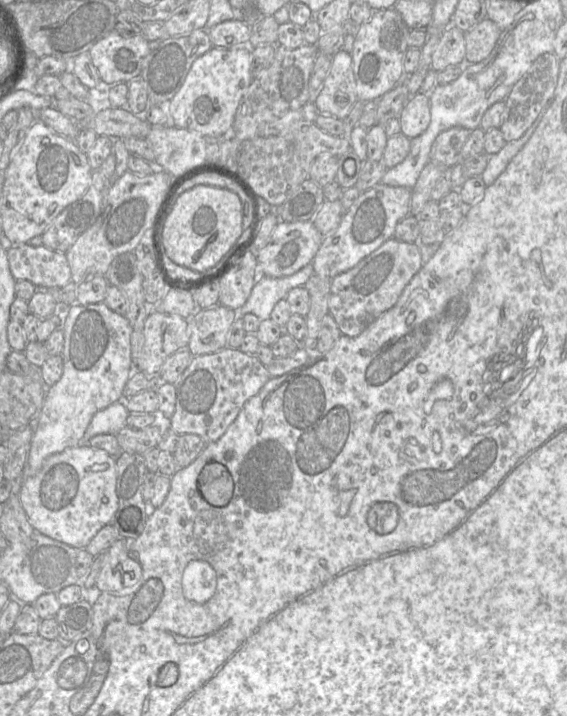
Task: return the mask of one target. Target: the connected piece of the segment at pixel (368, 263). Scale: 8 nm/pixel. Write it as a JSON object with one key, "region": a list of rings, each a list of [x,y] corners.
{"region":[[[392,237],[354,268],[332,278],[328,308],[340,332],[348,337],[361,334],[397,302],[422,266],[421,252],[415,243]]]}

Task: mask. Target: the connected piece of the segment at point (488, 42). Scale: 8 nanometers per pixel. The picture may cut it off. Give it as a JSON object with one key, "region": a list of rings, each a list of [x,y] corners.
{"region":[[[488,18],[466,31],[466,64],[475,64],[486,59],[495,47],[501,32],[497,24]]]}

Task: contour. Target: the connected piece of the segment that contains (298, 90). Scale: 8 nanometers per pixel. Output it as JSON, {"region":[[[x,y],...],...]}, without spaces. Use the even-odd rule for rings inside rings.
{"region":[[[304,43],[303,45],[301,45],[300,47],[298,47],[296,49],[288,49],[284,46],[277,45],[276,50],[275,50],[274,60],[273,60],[272,64],[266,70],[261,71],[258,75],[254,76],[253,81],[251,82],[250,86],[248,87],[244,96],[242,97],[239,105],[238,105],[235,117],[234,117],[233,126],[231,128],[231,135],[240,142],[245,141],[245,140],[251,140],[254,138],[267,138],[267,137],[258,137],[258,126],[260,124],[266,124],[267,122],[272,122],[275,119],[283,116],[289,110],[295,110],[295,109],[303,106],[307,102],[312,101],[313,95],[311,94],[311,91],[309,88],[309,81],[310,81],[311,72],[313,70],[315,61],[317,59],[317,56],[319,55],[319,53],[320,52],[318,50],[318,47],[316,45],[311,45],[311,44]]]}

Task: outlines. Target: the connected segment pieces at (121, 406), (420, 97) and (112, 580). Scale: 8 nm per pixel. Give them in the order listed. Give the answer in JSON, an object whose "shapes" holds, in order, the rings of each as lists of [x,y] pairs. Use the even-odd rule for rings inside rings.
{"shapes":[[[[121,400],[98,411],[92,418],[87,427],[81,444],[87,445],[88,441],[100,434],[116,435],[120,430],[127,426],[127,418],[130,412],[125,406],[125,401]]],[[[417,93],[405,104],[399,122],[401,133],[409,139],[421,135],[431,121],[429,93]]],[[[116,540],[104,552],[104,563],[96,579],[96,587],[102,592],[117,592],[137,584],[142,568],[127,553],[127,540]]]]}

